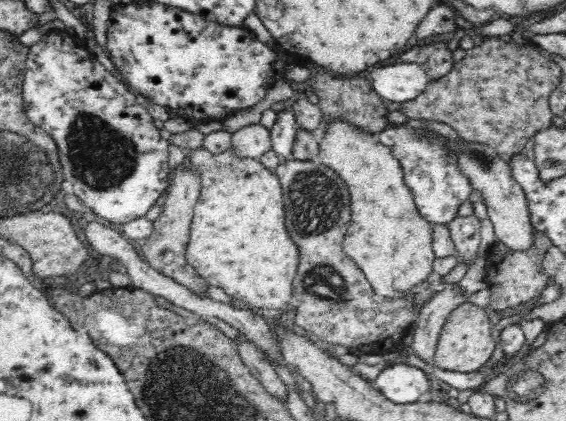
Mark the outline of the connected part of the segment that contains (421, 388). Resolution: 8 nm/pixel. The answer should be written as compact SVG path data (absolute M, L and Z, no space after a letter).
M408 363L389 364L381 370L372 385L379 390L388 400L403 405L413 403L426 397L430 397L430 388L435 385L431 376L420 368L408 365Z

